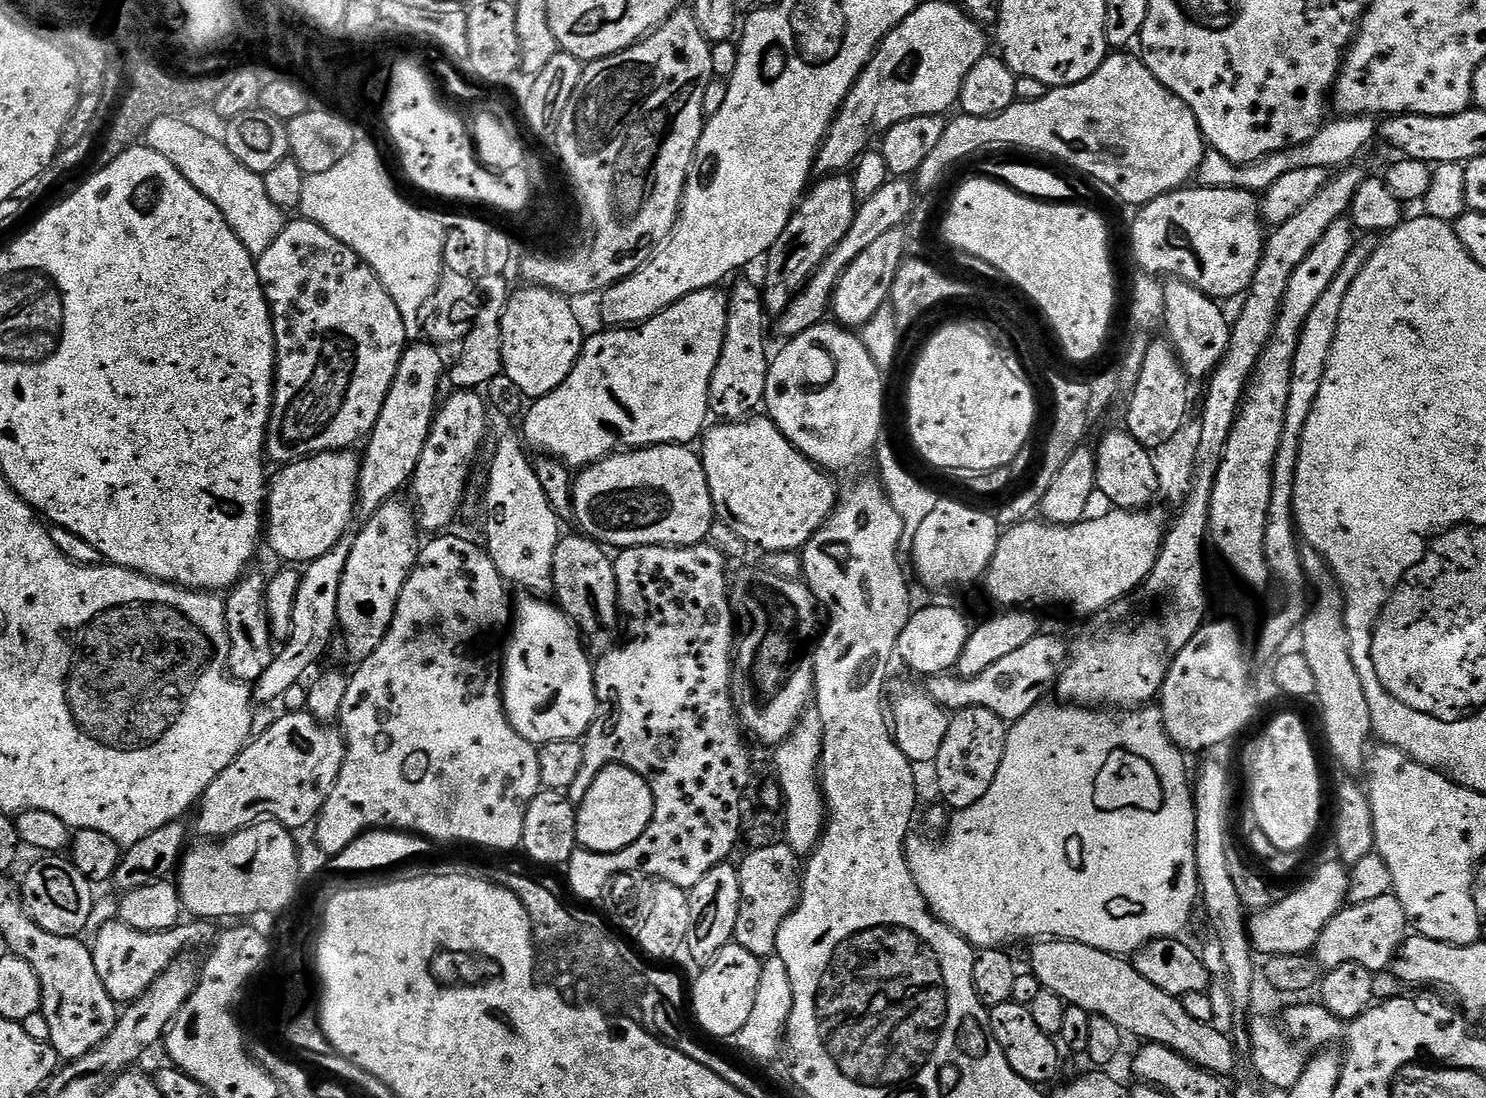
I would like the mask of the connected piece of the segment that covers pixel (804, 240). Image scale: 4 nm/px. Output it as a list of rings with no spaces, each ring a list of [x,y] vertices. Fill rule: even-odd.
[[[828,174],[818,180],[809,187],[799,208],[792,215],[792,221],[767,254],[768,285],[763,285],[762,291],[764,309],[769,317],[779,318],[787,311],[796,296],[819,271],[825,258],[836,249],[838,242],[842,242],[842,238],[846,238],[856,217],[858,201],[851,175]]]

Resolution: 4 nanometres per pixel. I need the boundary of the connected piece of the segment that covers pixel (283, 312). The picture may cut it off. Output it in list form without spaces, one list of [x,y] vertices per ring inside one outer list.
[[[303,218],[289,219],[285,223],[282,234],[270,242],[270,250],[256,260],[256,269],[260,284],[264,287],[264,297],[268,300],[268,308],[272,312],[272,325],[276,339],[276,389],[272,395],[272,413],[268,423],[268,443],[266,456],[276,466],[295,464],[298,460],[307,460],[323,452],[343,452],[355,449],[356,443],[371,436],[374,426],[378,422],[378,414],[382,414],[382,406],[386,402],[386,394],[390,394],[390,386],[398,374],[400,359],[404,356],[405,348],[409,347],[410,330],[402,322],[402,314],[398,314],[398,306],[394,306],[394,298],[386,294],[386,286],[382,286],[380,279],[370,270],[370,266],[346,242],[338,242],[334,234],[322,230],[314,222]]]

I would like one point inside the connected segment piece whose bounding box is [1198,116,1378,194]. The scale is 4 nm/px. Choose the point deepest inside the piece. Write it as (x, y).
(1337, 144)

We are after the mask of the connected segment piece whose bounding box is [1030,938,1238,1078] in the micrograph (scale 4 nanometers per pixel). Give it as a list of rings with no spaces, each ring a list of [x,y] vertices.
[[[1045,939],[1031,945],[1032,964],[1030,971],[1035,974],[1041,989],[1045,992],[1058,994],[1058,998],[1064,1000],[1065,1005],[1073,1008],[1081,1008],[1092,1013],[1093,1016],[1105,1016],[1118,1026],[1120,1031],[1129,1037],[1137,1036],[1140,1042],[1149,1044],[1161,1044],[1186,1058],[1191,1064],[1199,1068],[1205,1068],[1207,1072],[1213,1072],[1215,1076],[1228,1078],[1228,1075],[1236,1068],[1238,1053],[1231,1035],[1216,1029],[1215,1023],[1207,1024],[1198,1022],[1198,1018],[1190,1018],[1182,1006],[1179,996],[1166,994],[1166,990],[1158,990],[1138,974],[1135,963],[1129,962],[1122,956],[1111,956],[1102,950],[1094,950],[1094,946],[1082,946],[1073,940]]]

